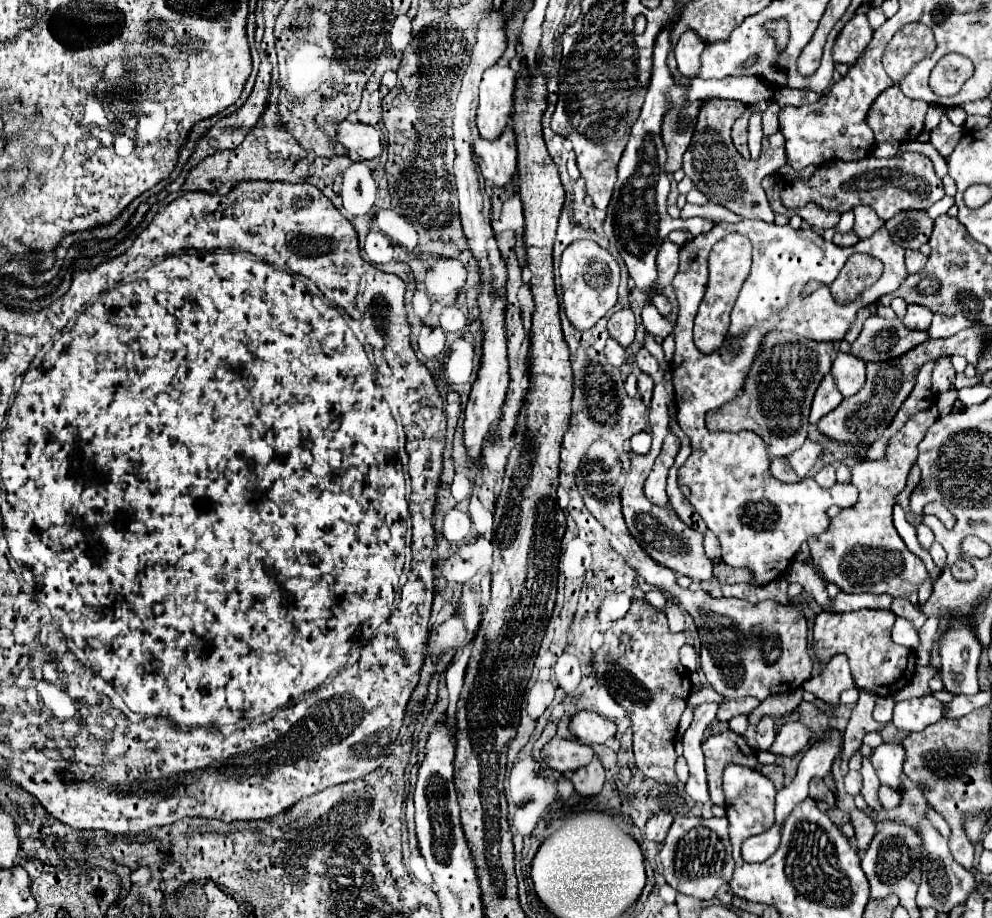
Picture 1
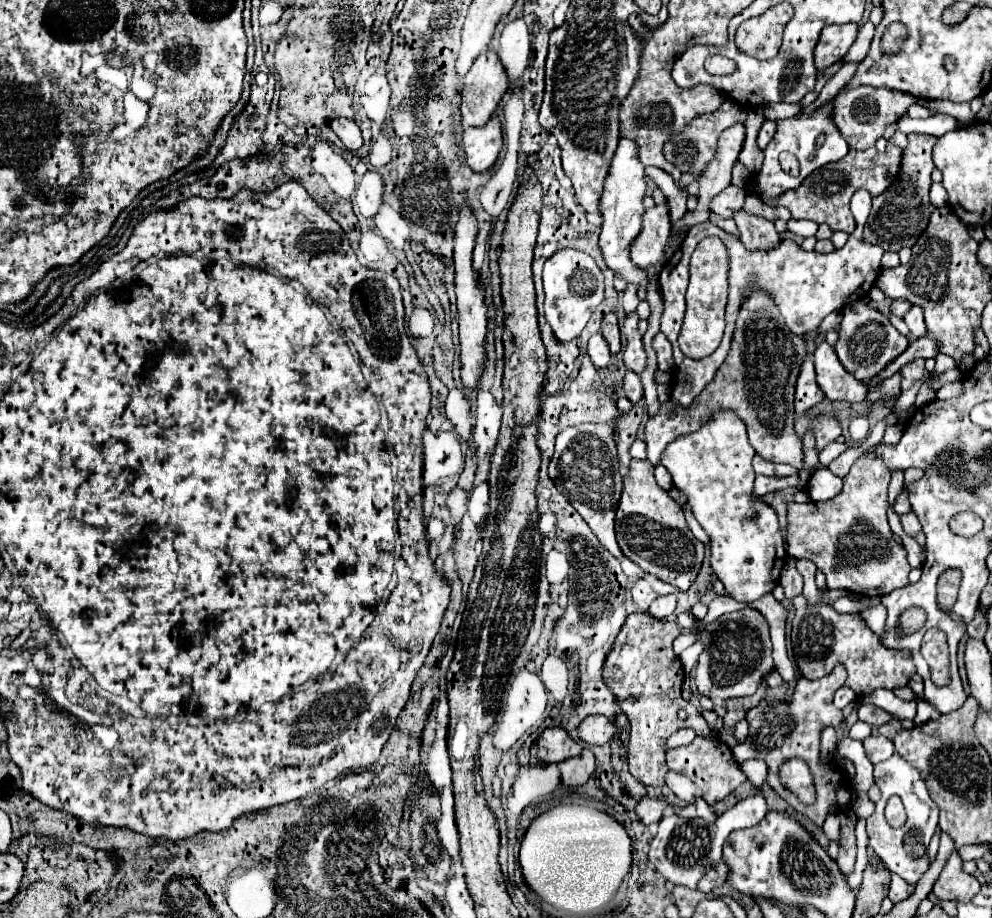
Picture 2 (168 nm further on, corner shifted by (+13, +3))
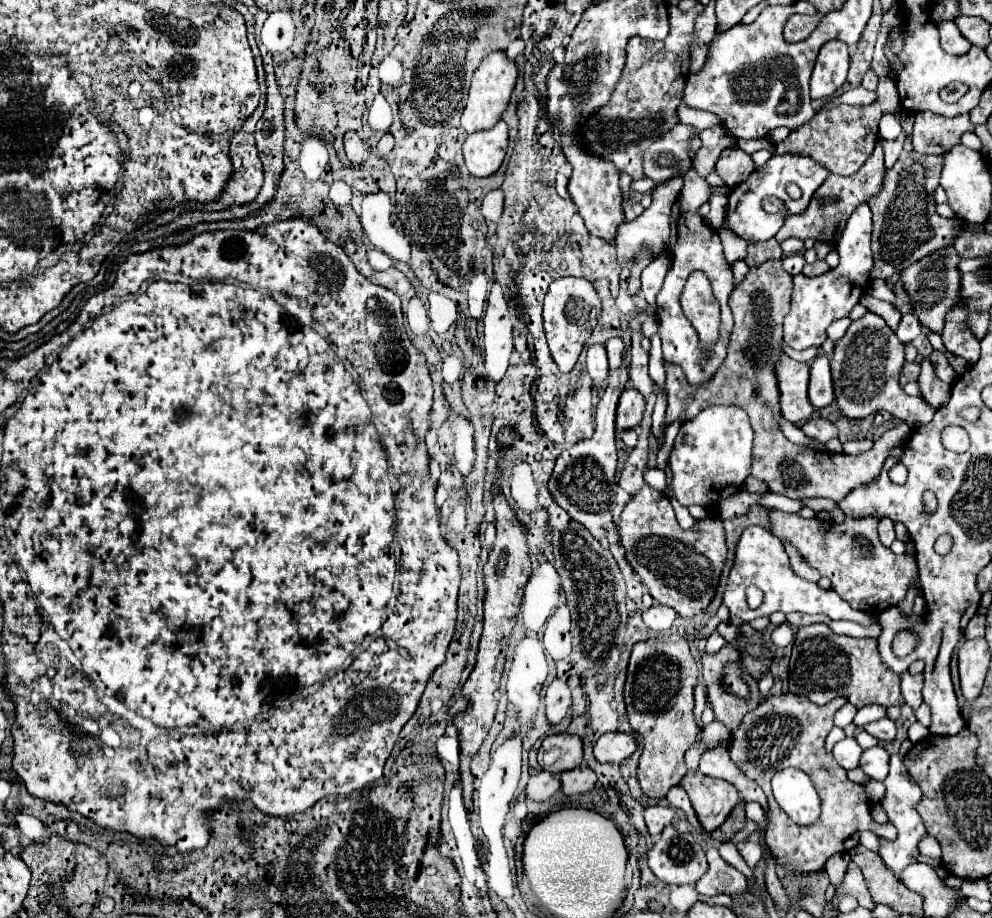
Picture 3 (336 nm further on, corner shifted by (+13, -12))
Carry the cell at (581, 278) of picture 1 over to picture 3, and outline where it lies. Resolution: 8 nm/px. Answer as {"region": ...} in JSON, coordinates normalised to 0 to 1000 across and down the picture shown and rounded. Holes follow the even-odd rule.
{"region":[[[567,302],[554,310],[548,326],[548,361],[558,395],[567,406],[577,404],[577,400],[581,398],[589,371],[597,365],[603,345],[605,345],[605,326],[591,304]]]}

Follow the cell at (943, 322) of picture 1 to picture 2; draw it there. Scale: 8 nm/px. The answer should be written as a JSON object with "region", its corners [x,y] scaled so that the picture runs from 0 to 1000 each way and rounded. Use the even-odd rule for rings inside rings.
{"region":[[[919,333],[917,340],[915,340],[915,344],[911,346],[911,351],[913,351],[913,355],[917,357],[917,368],[919,368],[919,370],[929,368],[929,366],[935,364],[935,357],[933,357],[933,349],[931,349],[929,336]]]}

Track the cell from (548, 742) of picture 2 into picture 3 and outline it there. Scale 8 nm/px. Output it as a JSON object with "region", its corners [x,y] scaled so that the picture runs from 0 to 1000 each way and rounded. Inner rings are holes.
{"region":[[[575,798],[552,801],[542,816],[542,831],[556,844],[565,844],[567,840],[583,836],[587,831],[587,825],[587,805]]]}

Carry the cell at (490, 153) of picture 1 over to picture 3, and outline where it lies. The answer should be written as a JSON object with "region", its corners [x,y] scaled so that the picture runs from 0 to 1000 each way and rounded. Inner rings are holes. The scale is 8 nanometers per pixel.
{"region":[[[504,130],[496,141],[472,147],[468,156],[470,182],[478,193],[492,193],[502,186],[512,160],[512,136]]]}

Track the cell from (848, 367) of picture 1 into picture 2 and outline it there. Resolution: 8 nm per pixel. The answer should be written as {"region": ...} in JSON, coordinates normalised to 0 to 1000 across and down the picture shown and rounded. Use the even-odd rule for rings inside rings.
{"region":[[[829,373],[821,383],[823,412],[829,427],[837,436],[853,436],[853,438],[869,438],[873,434],[873,425],[869,416],[861,412],[845,392],[843,383],[835,373]]]}

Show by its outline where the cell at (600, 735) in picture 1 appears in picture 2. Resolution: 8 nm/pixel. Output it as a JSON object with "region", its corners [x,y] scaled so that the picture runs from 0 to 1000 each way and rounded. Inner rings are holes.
{"region":[[[591,780],[583,789],[583,804],[591,810],[611,810],[619,800],[621,793],[611,780]]]}

